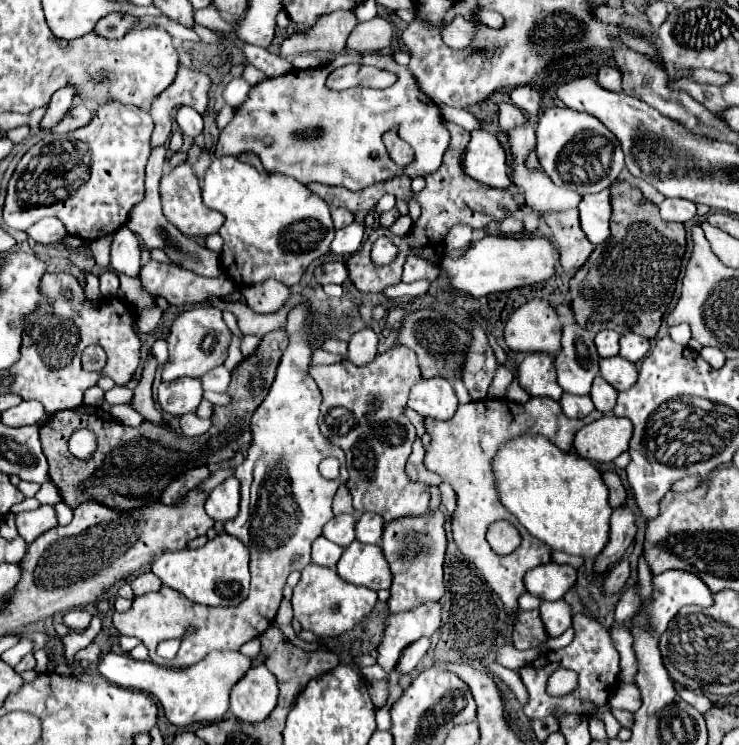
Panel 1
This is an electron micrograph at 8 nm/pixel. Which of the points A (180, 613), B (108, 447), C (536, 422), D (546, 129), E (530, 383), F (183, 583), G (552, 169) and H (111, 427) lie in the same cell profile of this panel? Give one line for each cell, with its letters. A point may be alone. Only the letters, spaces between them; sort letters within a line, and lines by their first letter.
A
B H
C
D G
E
F

